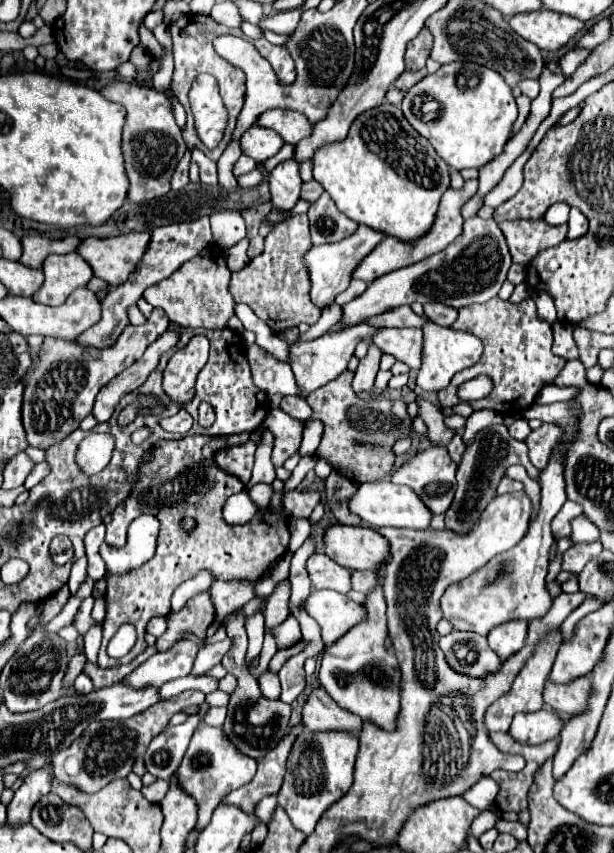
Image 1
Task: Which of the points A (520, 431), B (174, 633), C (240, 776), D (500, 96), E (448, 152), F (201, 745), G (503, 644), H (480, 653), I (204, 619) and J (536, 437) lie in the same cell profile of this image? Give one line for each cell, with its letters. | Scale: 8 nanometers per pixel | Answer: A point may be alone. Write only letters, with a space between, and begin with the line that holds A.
A
B I
C F
D E
G
H
J

